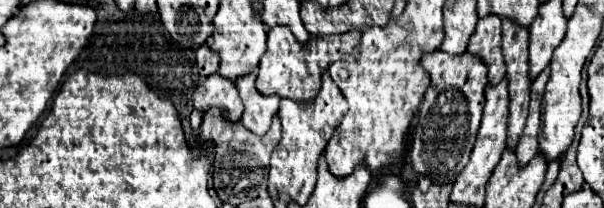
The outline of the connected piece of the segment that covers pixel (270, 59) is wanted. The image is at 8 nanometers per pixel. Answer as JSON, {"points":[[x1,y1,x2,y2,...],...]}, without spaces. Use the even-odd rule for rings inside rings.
{"points":[[285,25,271,27,267,35,267,51,259,63,259,73,257,73,257,83,255,83,257,91,263,95,277,93,281,97,289,97,295,101,313,99,321,87,321,73,327,71,329,63,339,61,345,55,357,57,359,39,361,39,361,31,351,29,345,35,325,35,325,37,321,35,321,39,317,39,317,35,311,35,307,43,299,43,295,35,289,31,289,27]]}

